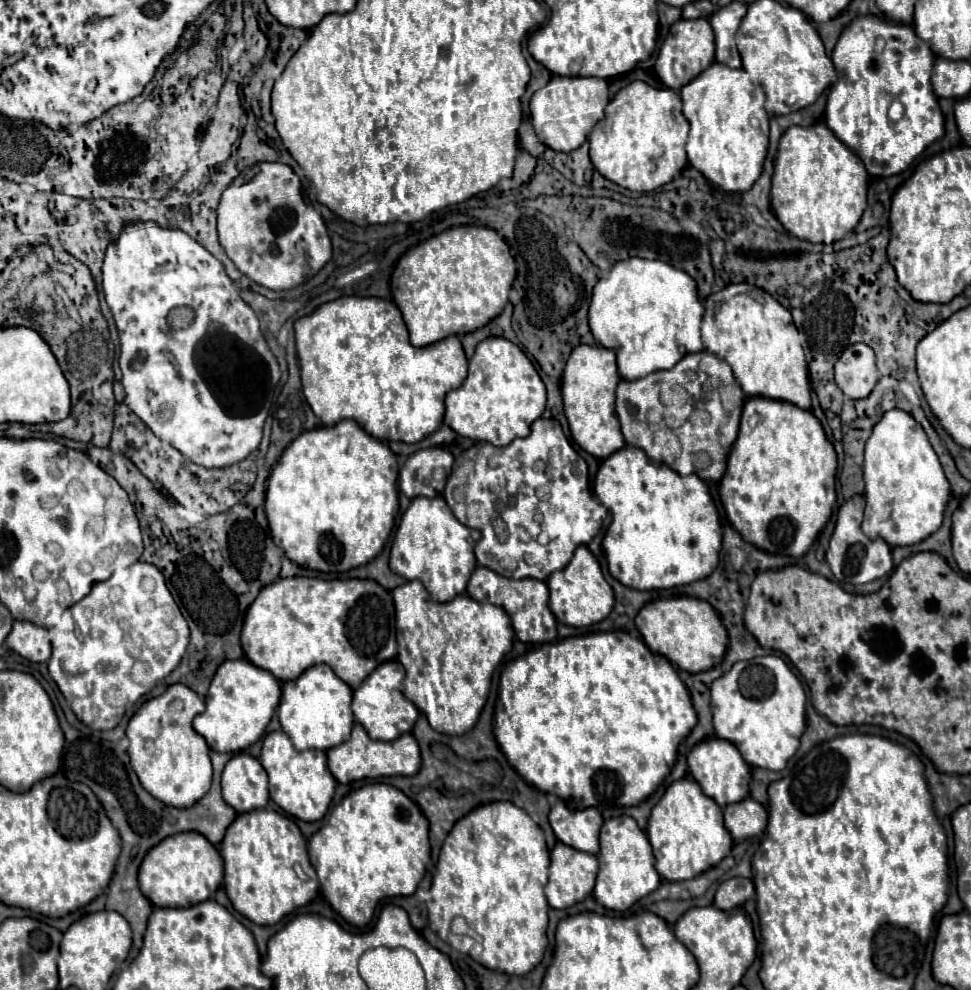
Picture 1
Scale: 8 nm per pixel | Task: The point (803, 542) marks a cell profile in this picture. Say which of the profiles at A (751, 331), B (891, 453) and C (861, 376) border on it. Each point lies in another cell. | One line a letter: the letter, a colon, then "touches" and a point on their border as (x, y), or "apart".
A: touches (779, 400)
B: apart
C: apart

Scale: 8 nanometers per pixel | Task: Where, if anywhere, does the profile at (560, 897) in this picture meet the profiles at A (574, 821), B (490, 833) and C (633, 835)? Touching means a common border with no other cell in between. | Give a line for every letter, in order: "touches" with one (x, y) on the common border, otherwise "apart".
A: touches (576, 848)
B: touches (547, 882)
C: touches (597, 874)

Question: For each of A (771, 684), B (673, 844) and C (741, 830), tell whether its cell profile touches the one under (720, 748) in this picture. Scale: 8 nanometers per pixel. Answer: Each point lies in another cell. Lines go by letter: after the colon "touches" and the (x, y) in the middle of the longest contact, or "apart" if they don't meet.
A: touches (735, 748)
B: touches (703, 792)
C: touches (736, 803)

